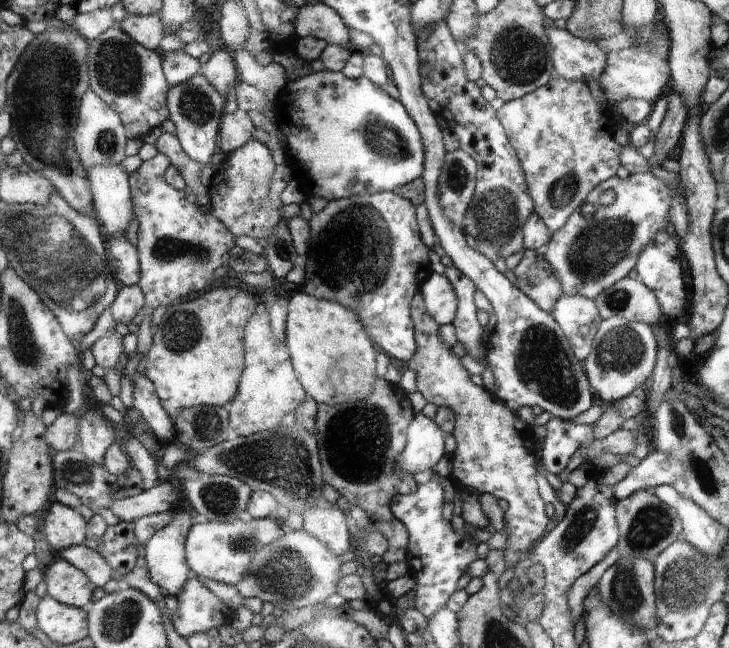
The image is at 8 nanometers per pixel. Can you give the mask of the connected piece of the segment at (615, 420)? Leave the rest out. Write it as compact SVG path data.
M642 387L636 388L632 394L618 400L618 402L610 402L605 404L604 414L598 418L596 424L593 424L594 439L601 440L616 430L622 429L623 422L630 418L634 418L634 414L640 414L644 408L644 390Z

